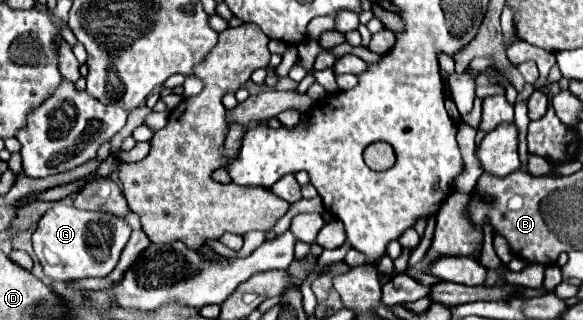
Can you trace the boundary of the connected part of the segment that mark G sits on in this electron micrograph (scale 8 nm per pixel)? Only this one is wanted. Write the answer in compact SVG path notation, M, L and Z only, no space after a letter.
M55 204L37 224L33 232L33 250L39 258L43 272L51 280L81 280L107 276L119 262L119 256L131 236L127 220L105 216L103 212L83 212L73 206Z

